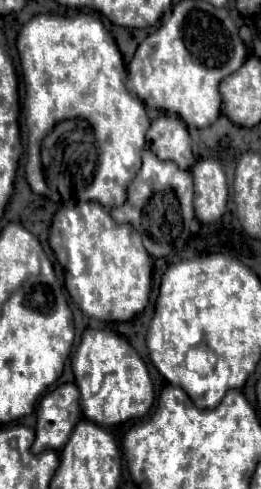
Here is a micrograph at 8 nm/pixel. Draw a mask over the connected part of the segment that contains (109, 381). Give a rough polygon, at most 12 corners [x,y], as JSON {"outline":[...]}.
{"outline":[[87,328],[71,362],[85,416],[141,418],[153,384],[119,334]]}

